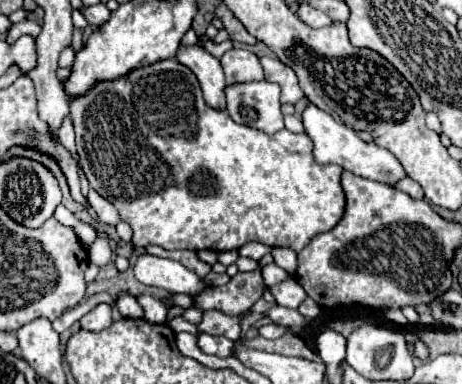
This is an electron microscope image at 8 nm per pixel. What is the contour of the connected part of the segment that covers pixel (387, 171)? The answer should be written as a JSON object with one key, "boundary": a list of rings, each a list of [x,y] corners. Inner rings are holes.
{"boundary":[[[307,103],[305,111],[303,111],[303,127],[305,127],[305,133],[309,135],[309,139],[313,141],[313,157],[317,163],[323,163],[323,165],[335,163],[359,177],[379,181],[379,183],[389,183],[389,185],[405,177],[401,163],[387,149],[381,149],[375,143],[361,141],[353,129],[349,129],[343,123],[337,123],[329,113],[321,111],[313,103]]]}

